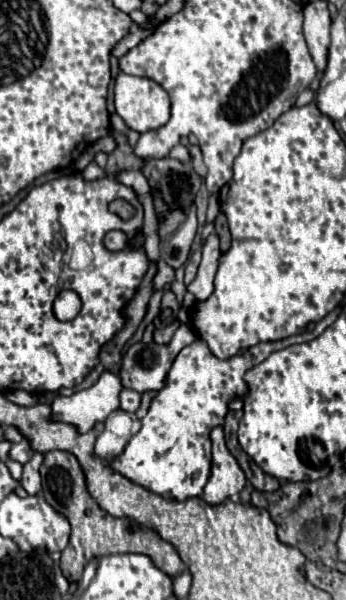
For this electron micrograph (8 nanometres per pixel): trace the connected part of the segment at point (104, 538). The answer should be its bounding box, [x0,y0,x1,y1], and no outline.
[41,452,185,578]

